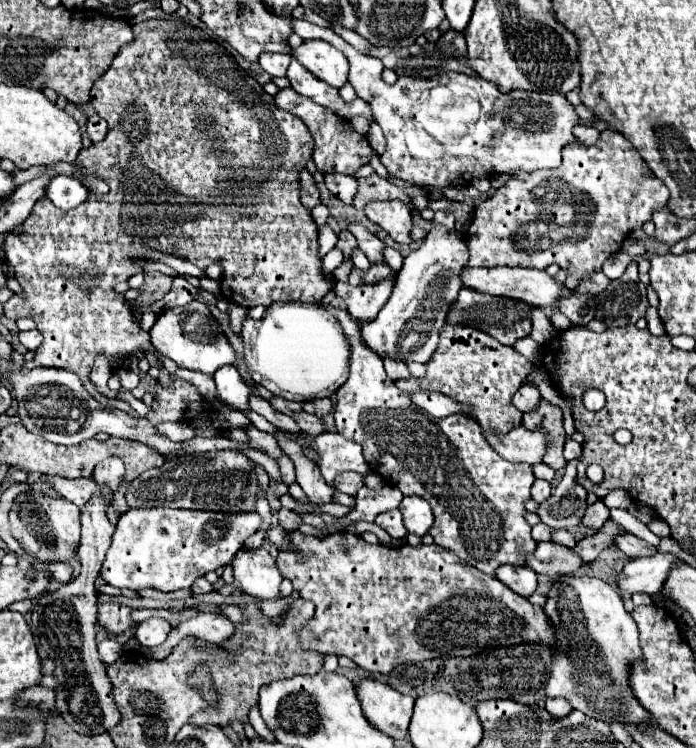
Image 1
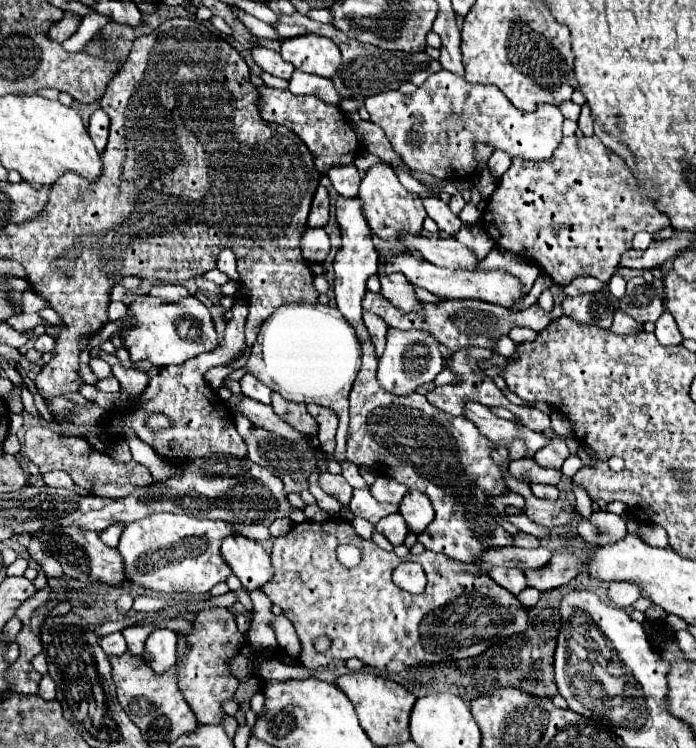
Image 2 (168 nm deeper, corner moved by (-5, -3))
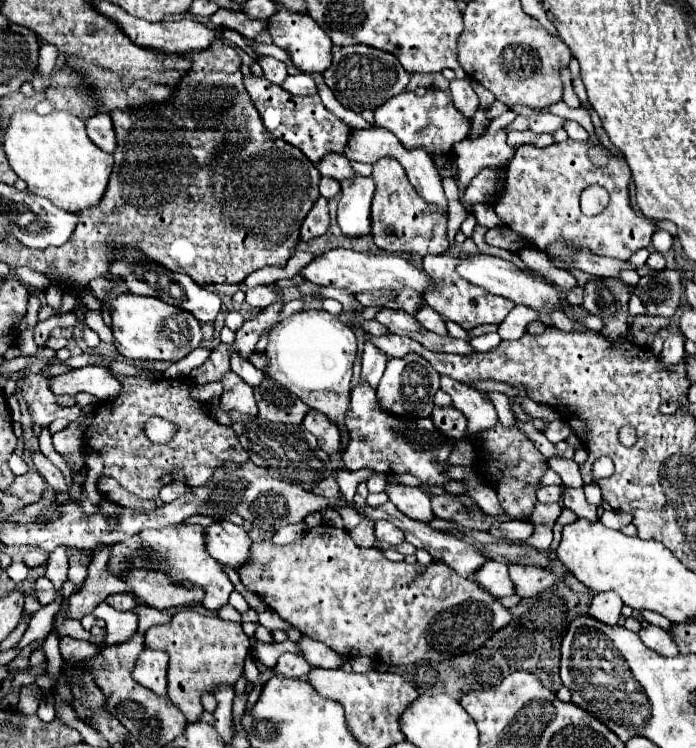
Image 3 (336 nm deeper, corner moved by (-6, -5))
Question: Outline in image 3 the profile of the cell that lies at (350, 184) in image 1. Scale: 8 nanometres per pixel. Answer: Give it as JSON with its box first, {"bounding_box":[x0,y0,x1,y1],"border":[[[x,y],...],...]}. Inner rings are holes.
{"bounding_box":[316,153,354,181],"border":[[[328,153],[328,157],[322,157],[316,163],[316,167],[324,177],[332,177],[336,181],[344,181],[344,179],[350,179],[354,175],[350,161],[340,153]]]}

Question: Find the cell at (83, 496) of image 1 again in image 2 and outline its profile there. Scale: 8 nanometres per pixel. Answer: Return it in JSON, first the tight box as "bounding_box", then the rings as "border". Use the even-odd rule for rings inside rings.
{"bounding_box":[43,471,77,493],"border":[[[49,471],[49,473],[43,475],[43,481],[49,487],[63,487],[63,489],[69,489],[73,493],[75,493],[75,487],[77,487],[73,483],[73,479],[67,473],[63,473],[63,471]]]}

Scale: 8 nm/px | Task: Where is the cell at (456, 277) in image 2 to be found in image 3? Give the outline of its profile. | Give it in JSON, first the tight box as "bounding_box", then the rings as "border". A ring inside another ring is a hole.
{"bounding_box":[300,249,436,295],"border":[[[334,249],[326,251],[322,255],[316,255],[302,271],[300,275],[316,285],[330,285],[330,287],[340,287],[348,289],[354,295],[360,291],[372,291],[372,289],[426,289],[432,291],[436,283],[432,277],[428,277],[424,271],[416,269],[410,261],[406,261],[400,255],[366,255],[366,253],[356,253],[348,249]]]}

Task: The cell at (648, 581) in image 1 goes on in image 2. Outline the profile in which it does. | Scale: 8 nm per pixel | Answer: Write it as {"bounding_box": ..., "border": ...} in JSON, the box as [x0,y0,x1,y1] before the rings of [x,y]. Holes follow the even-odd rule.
{"bounding_box":[609,581,641,607],"border":[[[613,581],[609,587],[609,599],[619,607],[629,607],[639,597],[641,597],[641,589],[631,581]]]}

